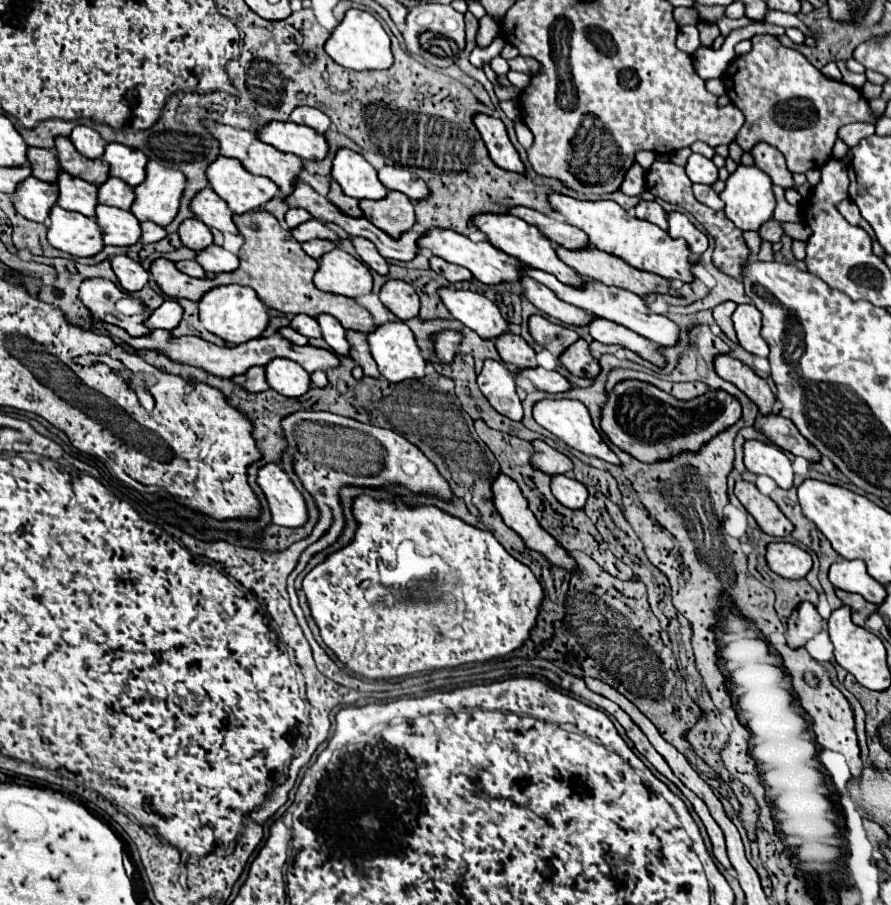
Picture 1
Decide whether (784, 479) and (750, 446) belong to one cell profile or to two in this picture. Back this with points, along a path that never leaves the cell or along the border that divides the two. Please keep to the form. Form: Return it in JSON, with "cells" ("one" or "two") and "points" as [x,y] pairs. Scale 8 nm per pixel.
{"cells":"one","points":[[781,479]]}

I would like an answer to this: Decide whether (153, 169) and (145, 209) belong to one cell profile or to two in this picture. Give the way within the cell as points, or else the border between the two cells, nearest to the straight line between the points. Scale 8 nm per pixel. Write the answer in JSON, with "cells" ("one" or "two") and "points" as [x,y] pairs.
{"cells":"one","points":[[150,189]]}

